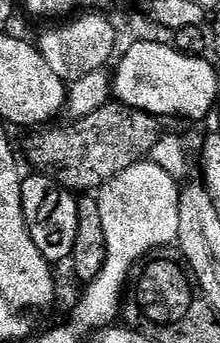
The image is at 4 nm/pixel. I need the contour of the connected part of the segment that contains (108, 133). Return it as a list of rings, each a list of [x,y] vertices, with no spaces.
[[[118,102],[107,103],[103,109],[94,110],[93,114],[69,124],[68,128],[48,127],[46,130],[32,131],[35,133],[27,140],[27,160],[35,167],[32,169],[36,173],[53,178],[72,194],[94,193],[117,174],[121,174],[121,170],[144,163],[161,137],[160,121],[156,117]]]

